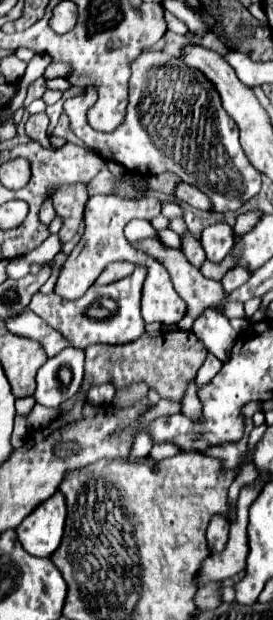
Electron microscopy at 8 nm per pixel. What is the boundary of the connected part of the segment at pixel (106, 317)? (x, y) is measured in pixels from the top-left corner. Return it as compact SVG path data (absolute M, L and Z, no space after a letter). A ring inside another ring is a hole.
M135 268L135 272L119 282L107 284L107 286L97 286L93 284L89 292L81 300L65 300L57 294L41 294L37 292L31 302L29 310L33 310L37 316L41 316L51 328L59 330L65 340L69 340L71 346L75 348L87 348L97 342L105 344L127 344L137 340L145 332L145 323L139 312L139 298L141 298L141 286L145 280L145 270ZM89 308L99 308L101 310L101 320L91 318L87 312Z

